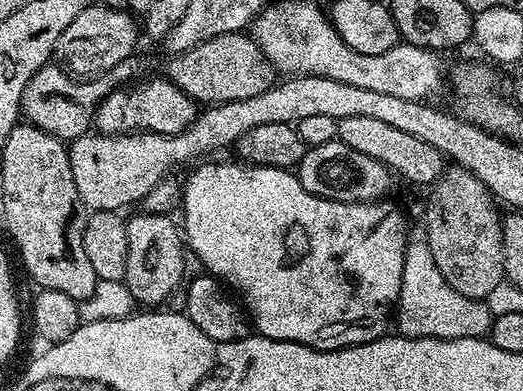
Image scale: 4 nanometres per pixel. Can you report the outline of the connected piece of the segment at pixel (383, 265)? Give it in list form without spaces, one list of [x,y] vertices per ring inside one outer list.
[[[205,161],[202,167],[197,167],[183,182],[183,190],[181,192],[181,201],[179,204],[180,214],[185,214],[185,223],[183,222],[183,238],[187,244],[188,250],[197,255],[201,262],[202,268],[214,279],[221,280],[226,288],[238,291],[240,302],[243,304],[244,310],[247,312],[248,318],[251,320],[252,326],[255,328],[256,334],[265,335],[269,339],[278,339],[279,341],[287,341],[288,343],[302,343],[305,347],[313,347],[316,351],[337,351],[340,347],[354,347],[360,343],[370,343],[373,339],[379,339],[386,334],[387,327],[385,322],[390,322],[391,312],[394,310],[397,302],[397,295],[400,293],[400,283],[403,274],[404,251],[407,244],[405,237],[405,215],[393,203],[385,203],[389,201],[370,201],[368,203],[340,203],[334,199],[324,199],[318,195],[307,193],[307,189],[303,189],[303,185],[297,180],[296,174],[292,170],[284,167],[262,167],[254,165],[248,161],[236,161],[237,163],[209,163],[213,161]]]

